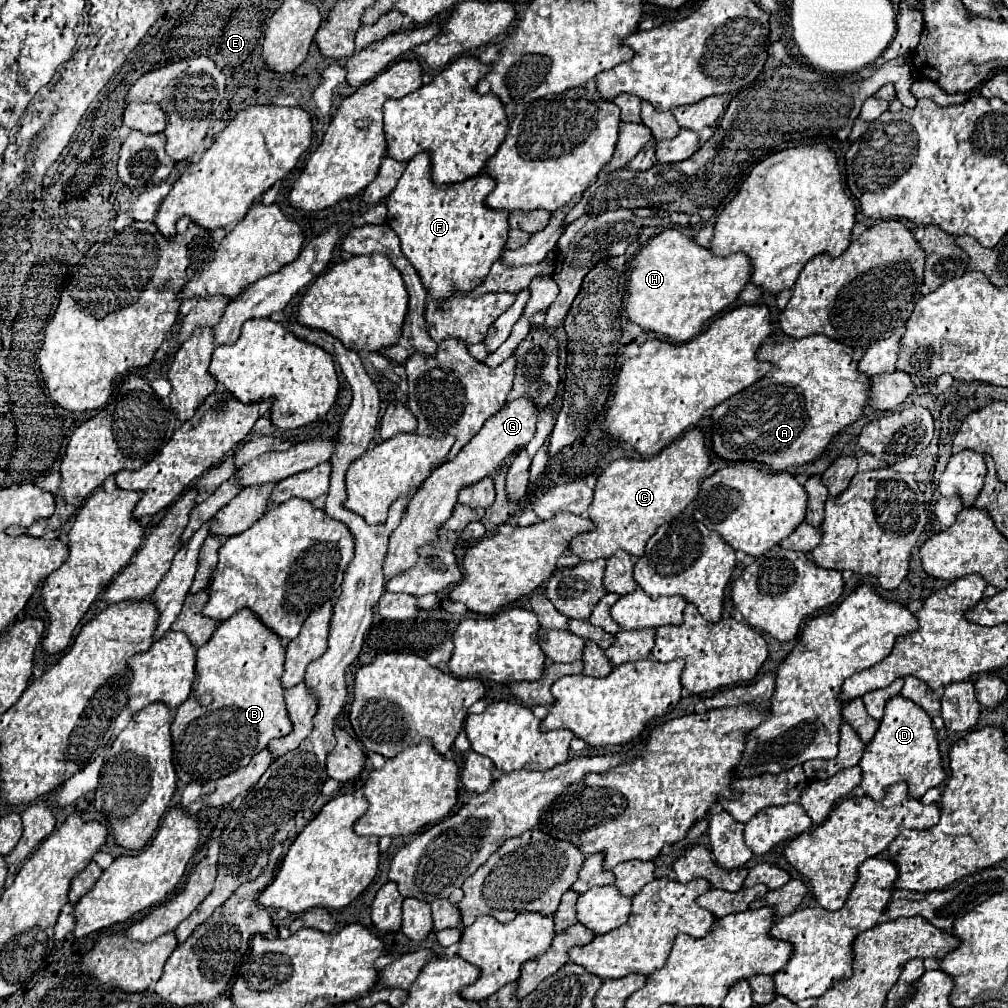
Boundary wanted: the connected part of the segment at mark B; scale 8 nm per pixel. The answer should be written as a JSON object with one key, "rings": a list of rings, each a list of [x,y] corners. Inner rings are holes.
{"rings":[[[243,608],[235,612],[231,618],[223,620],[217,626],[215,634],[211,636],[211,640],[205,646],[197,648],[197,678],[193,684],[193,692],[177,708],[171,726],[173,764],[183,784],[195,780],[223,778],[233,770],[247,766],[251,758],[269,744],[269,740],[281,738],[293,730],[283,698],[283,684],[281,684],[283,670],[285,670],[283,640],[273,630],[269,630],[249,608]],[[203,694],[209,694],[213,702],[203,706],[199,700]]]}

